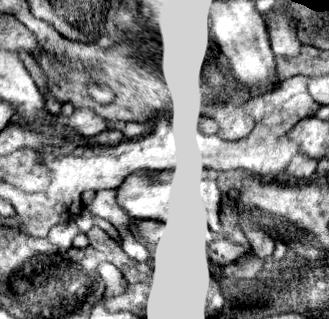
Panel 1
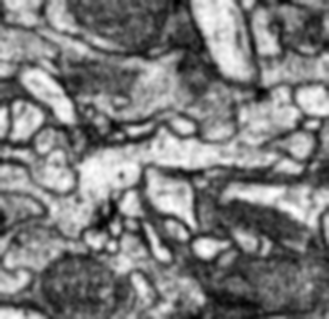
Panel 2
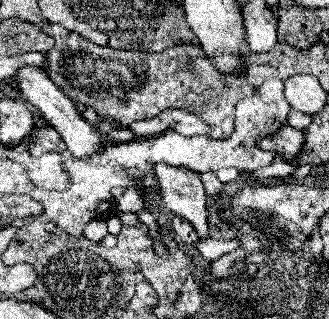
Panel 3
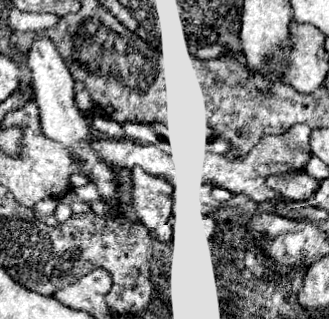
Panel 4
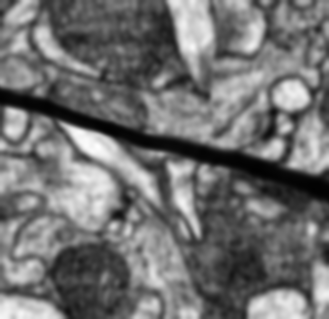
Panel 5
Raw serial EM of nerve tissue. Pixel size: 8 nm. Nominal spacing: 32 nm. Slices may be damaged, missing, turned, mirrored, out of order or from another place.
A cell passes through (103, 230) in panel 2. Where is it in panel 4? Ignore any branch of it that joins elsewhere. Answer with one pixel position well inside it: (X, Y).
(46, 208)

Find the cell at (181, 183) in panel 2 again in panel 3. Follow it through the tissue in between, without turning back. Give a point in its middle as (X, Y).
(180, 190)

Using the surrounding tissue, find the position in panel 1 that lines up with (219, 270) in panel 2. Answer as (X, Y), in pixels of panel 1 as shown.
(236, 273)

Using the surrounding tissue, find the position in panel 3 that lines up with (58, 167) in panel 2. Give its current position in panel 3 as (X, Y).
(55, 167)

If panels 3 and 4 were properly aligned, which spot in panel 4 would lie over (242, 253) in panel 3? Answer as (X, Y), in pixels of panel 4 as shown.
(238, 266)

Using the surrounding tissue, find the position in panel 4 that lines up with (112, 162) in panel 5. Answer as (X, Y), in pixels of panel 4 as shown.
(69, 145)

